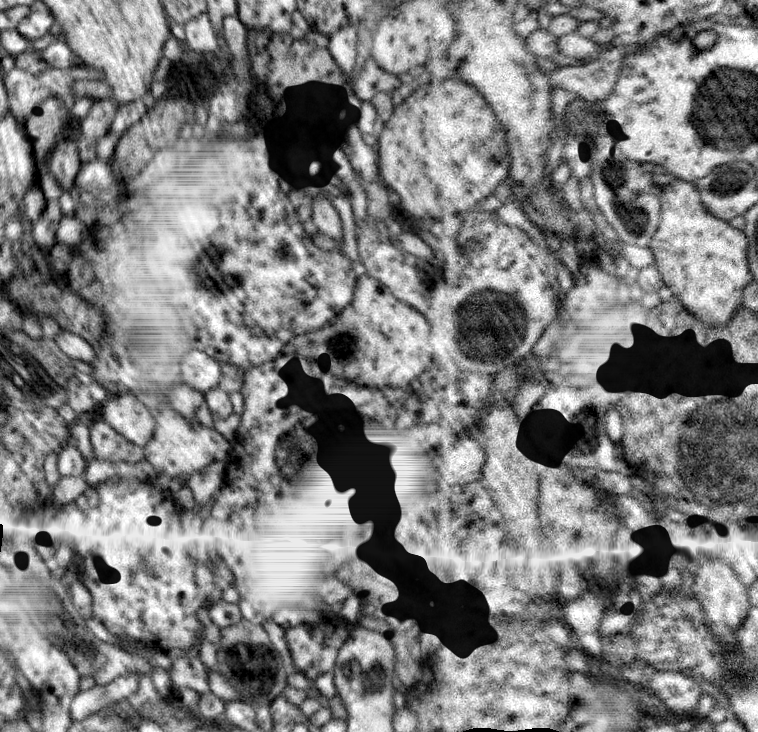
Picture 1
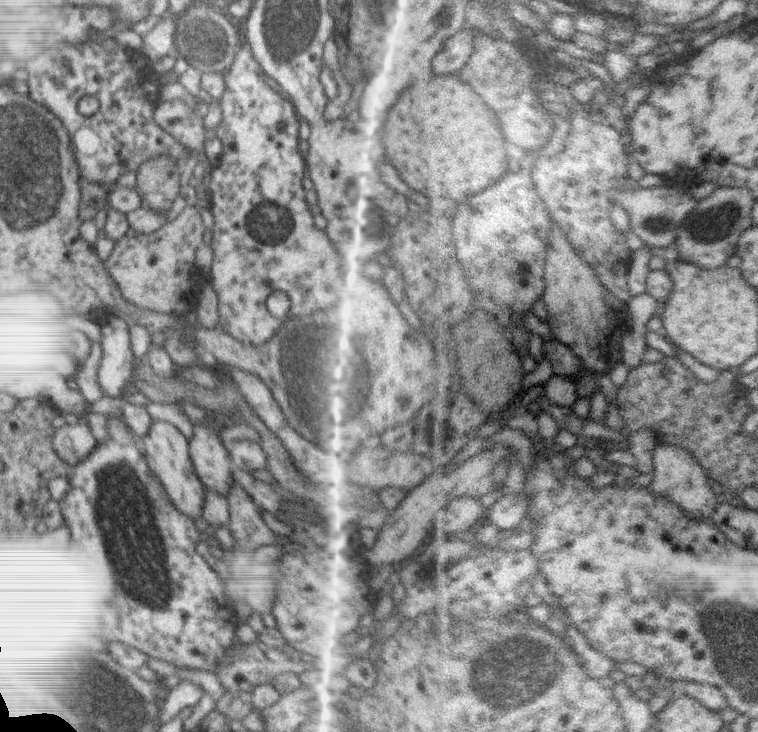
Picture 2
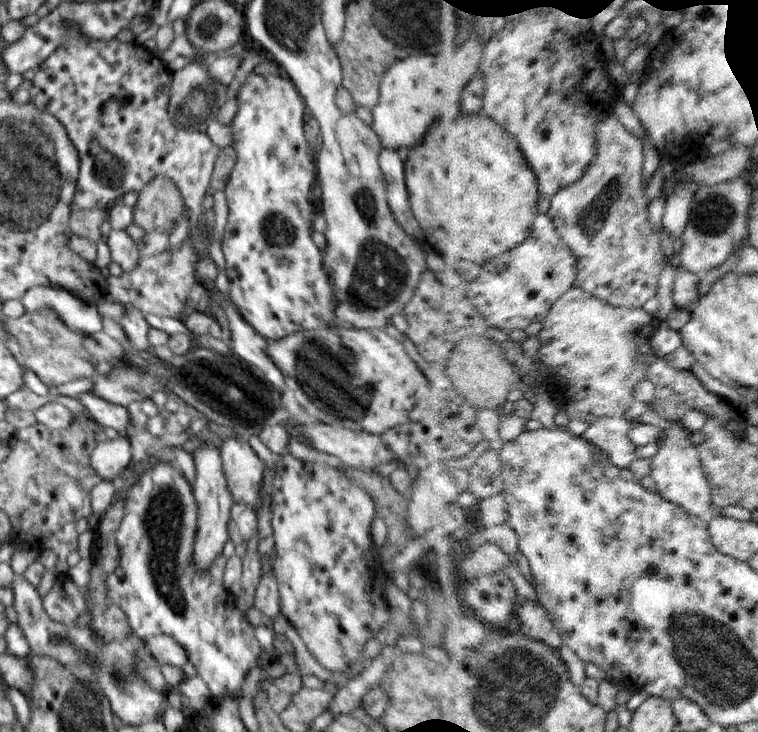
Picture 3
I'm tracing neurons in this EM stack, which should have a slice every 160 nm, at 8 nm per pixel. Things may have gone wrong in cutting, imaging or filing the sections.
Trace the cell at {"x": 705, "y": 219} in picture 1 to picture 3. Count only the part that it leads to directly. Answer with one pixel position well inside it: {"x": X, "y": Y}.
{"x": 737, "y": 329}

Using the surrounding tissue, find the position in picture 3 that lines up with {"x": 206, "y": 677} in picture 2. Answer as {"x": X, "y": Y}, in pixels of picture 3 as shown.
{"x": 208, "y": 674}

